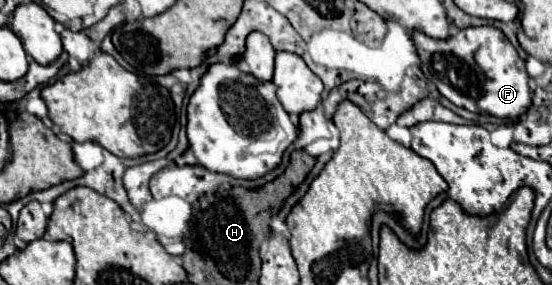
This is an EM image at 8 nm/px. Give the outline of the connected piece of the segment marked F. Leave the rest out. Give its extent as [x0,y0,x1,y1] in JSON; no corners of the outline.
[413,27,531,119]

